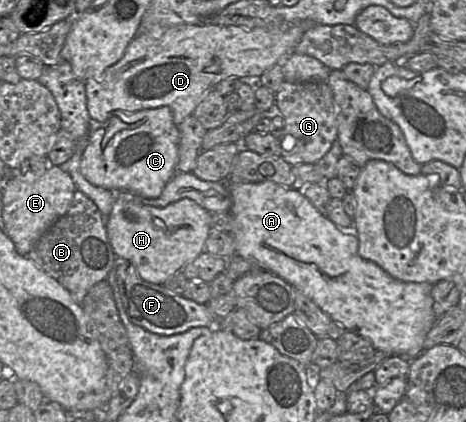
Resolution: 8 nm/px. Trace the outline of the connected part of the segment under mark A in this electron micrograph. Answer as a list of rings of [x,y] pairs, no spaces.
[[[227,181],[232,205],[232,236],[236,255],[248,259],[260,269],[269,271],[291,286],[301,290],[332,321],[369,340],[377,351],[388,356],[402,356],[409,360],[423,351],[428,332],[436,323],[431,296],[433,285],[429,283],[402,282],[391,277],[374,262],[358,254],[358,238],[344,233],[327,216],[322,215],[303,195],[302,190],[284,187],[272,181],[257,183],[233,183]]]

